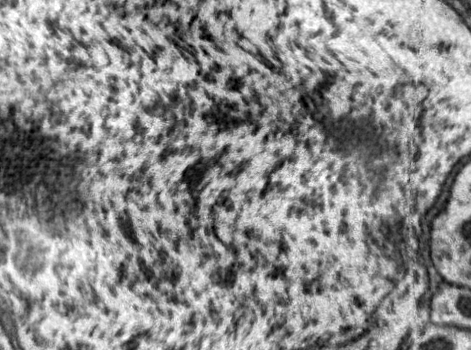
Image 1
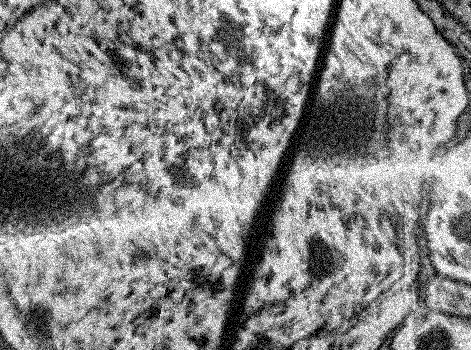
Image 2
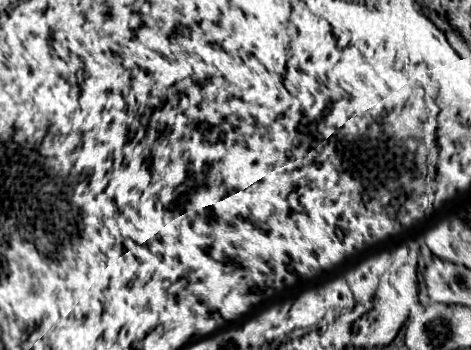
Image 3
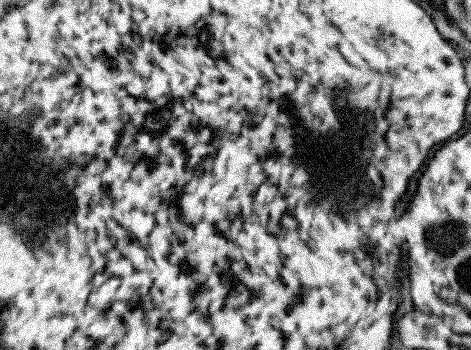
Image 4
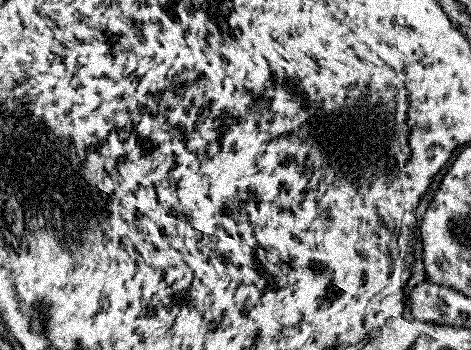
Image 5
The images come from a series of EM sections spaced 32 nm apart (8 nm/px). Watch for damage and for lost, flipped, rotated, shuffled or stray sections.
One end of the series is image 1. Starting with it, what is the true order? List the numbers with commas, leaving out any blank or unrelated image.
1, 3, 4, 5, 2

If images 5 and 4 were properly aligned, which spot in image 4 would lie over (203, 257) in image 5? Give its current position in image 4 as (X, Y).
(168, 265)

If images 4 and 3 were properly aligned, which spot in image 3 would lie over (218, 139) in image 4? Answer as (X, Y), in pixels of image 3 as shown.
(227, 144)

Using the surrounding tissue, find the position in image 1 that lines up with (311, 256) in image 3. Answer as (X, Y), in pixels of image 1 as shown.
(272, 232)

